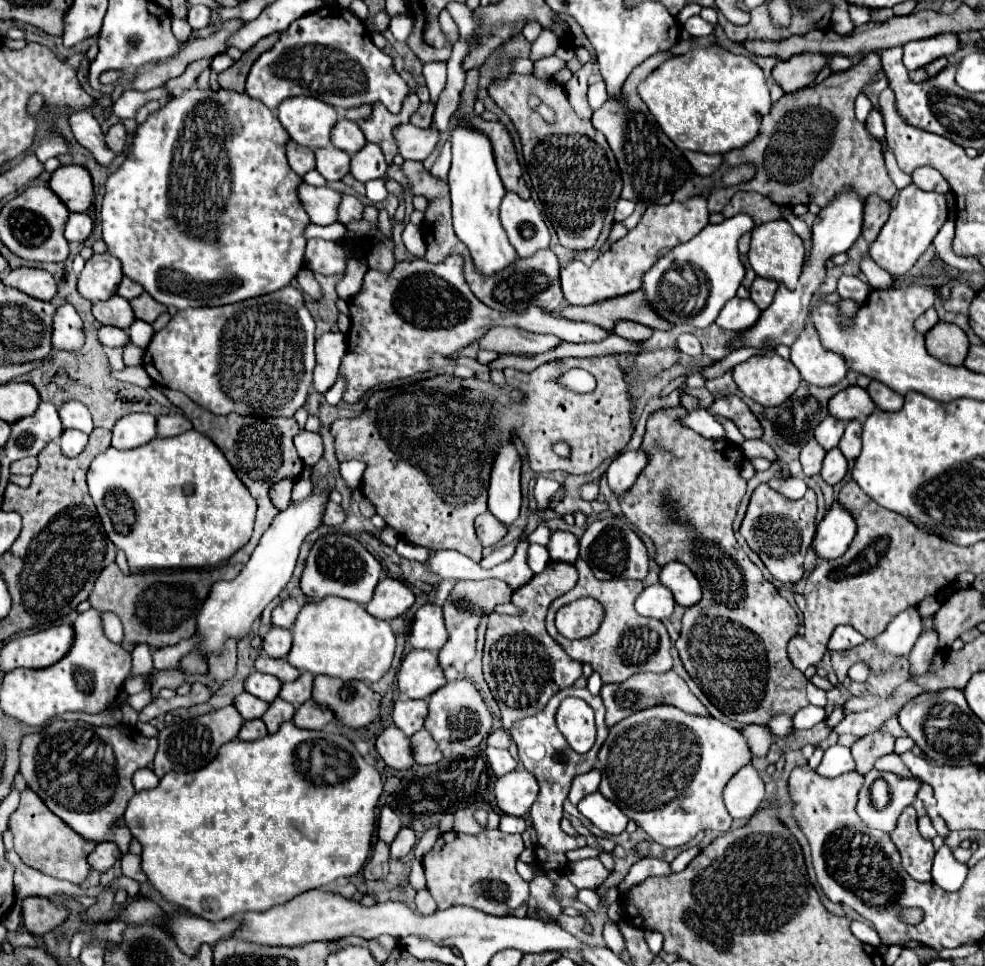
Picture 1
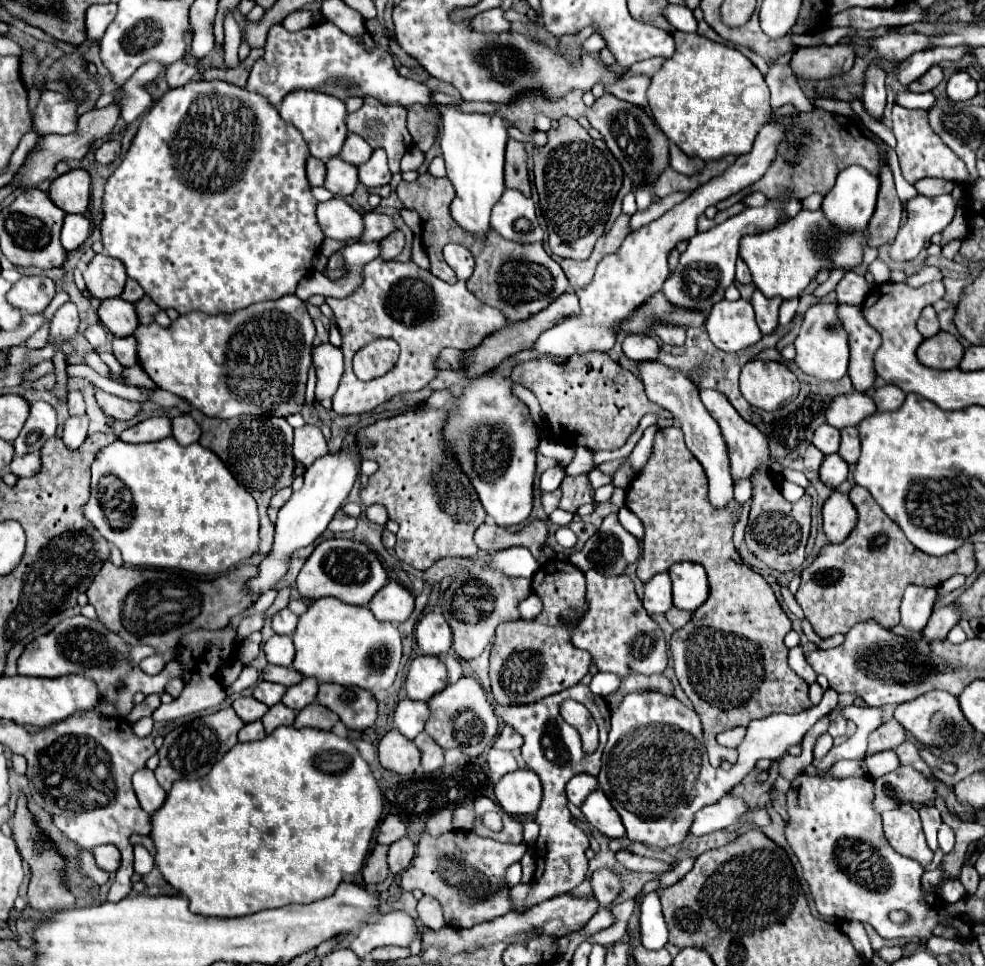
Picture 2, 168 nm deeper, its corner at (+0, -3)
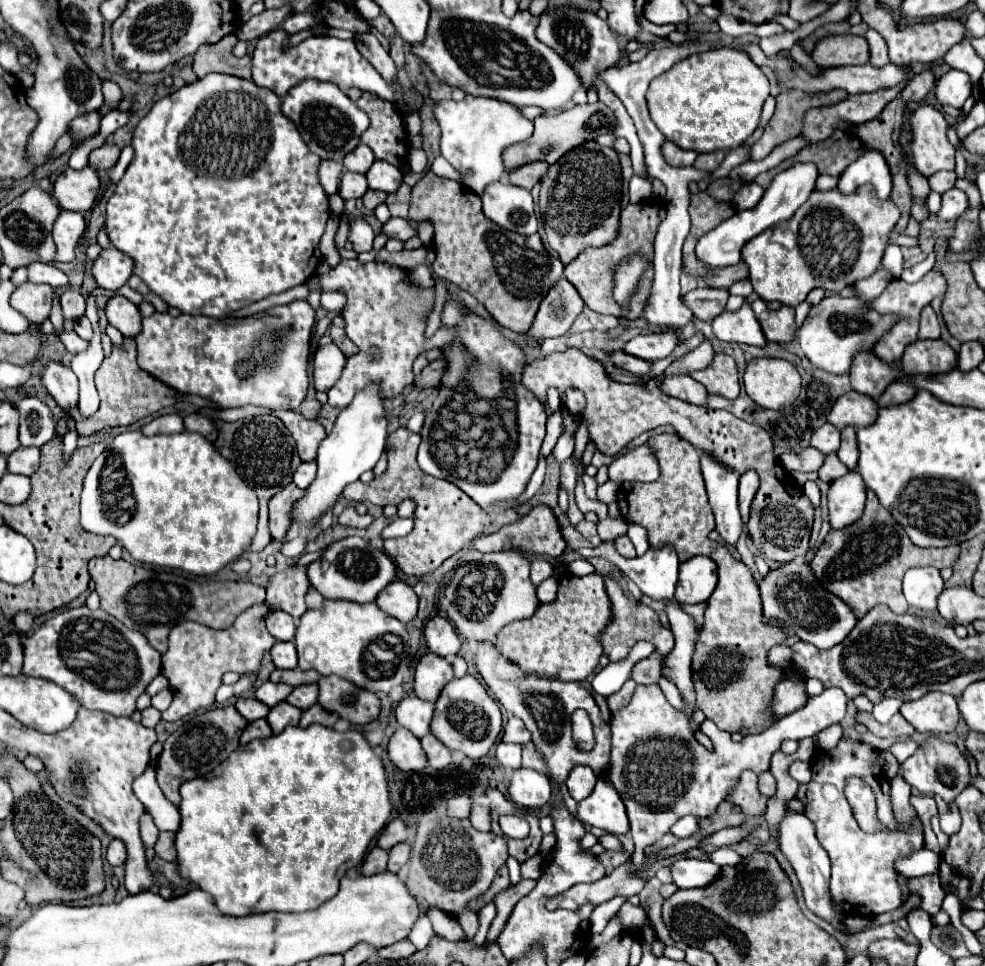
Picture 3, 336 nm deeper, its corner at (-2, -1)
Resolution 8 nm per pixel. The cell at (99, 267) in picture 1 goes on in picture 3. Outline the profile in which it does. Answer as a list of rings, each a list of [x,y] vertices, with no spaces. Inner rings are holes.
[[[105,249],[93,263],[93,277],[99,287],[117,291],[133,273],[133,261],[129,255],[117,249]]]

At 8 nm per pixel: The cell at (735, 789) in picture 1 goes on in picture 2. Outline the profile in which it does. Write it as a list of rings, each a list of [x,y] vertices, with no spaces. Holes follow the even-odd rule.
[[[725,795],[719,803],[703,807],[695,813],[689,835],[707,835],[713,833],[717,829],[725,829],[725,827],[733,827],[739,823],[739,819],[745,815],[747,805],[743,803],[741,797],[733,797],[733,795]]]

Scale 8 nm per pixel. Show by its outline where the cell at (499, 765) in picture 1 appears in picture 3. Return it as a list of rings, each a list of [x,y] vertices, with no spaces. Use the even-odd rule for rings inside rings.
[[[501,741],[501,743],[497,745],[495,757],[497,757],[497,761],[499,761],[501,767],[519,769],[519,767],[521,767],[521,745],[503,743],[503,741]]]

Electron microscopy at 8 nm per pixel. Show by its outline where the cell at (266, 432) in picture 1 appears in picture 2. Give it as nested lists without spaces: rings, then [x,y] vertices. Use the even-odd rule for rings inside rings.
[[[193,409],[189,413],[199,427],[203,429],[203,435],[199,439],[199,443],[207,449],[211,449],[231,471],[231,475],[237,479],[237,483],[241,483],[257,501],[259,505],[259,521],[261,521],[261,529],[259,529],[259,553],[269,553],[271,545],[273,545],[273,523],[267,517],[267,505],[269,499],[283,487],[289,487],[293,483],[293,479],[297,477],[297,461],[291,453],[291,445],[293,445],[293,427],[281,419],[281,417],[251,417],[251,415],[243,415],[243,417],[235,417],[235,419],[213,419],[203,415],[201,411]]]

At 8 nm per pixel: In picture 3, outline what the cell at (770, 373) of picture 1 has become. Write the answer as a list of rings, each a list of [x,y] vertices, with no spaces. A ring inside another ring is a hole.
[[[751,359],[743,381],[747,395],[765,409],[785,409],[801,393],[801,377],[785,359]]]

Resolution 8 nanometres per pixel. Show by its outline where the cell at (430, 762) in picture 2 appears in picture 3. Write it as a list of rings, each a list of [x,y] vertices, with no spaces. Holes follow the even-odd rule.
[[[433,733],[421,737],[421,745],[423,745],[423,749],[427,753],[427,761],[433,769],[445,769],[451,763],[449,749]]]

